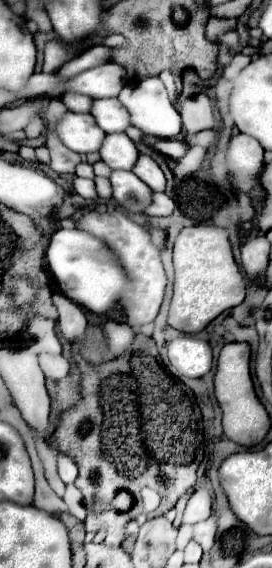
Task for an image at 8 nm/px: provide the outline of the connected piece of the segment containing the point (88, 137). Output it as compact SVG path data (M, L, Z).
M66 112L66 116L58 120L54 130L58 132L58 138L62 140L62 144L66 144L66 148L80 154L98 152L106 136L90 114L74 114L74 112Z

